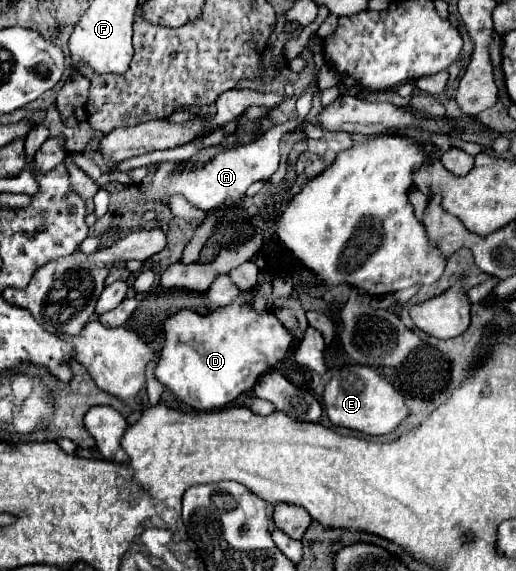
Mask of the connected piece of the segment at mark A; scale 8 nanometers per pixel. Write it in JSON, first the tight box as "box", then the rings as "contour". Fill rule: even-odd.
{"box":[140,90,312,210],"contour":[[[306,90],[304,94],[300,94],[300,98],[296,100],[296,108],[298,108],[298,118],[290,120],[282,125],[269,129],[260,138],[245,145],[237,145],[236,148],[228,148],[228,150],[220,150],[216,154],[214,160],[210,160],[206,166],[196,168],[196,170],[180,170],[178,162],[162,162],[160,168],[154,174],[148,174],[142,184],[140,184],[140,192],[148,198],[148,200],[160,200],[166,202],[170,196],[174,194],[182,194],[186,196],[186,200],[190,204],[194,204],[200,210],[214,210],[220,208],[222,204],[232,204],[238,202],[246,188],[258,180],[268,180],[280,164],[279,143],[282,135],[289,129],[295,129],[302,125],[306,120],[308,112],[310,112],[310,100],[312,100],[312,90]]]}

